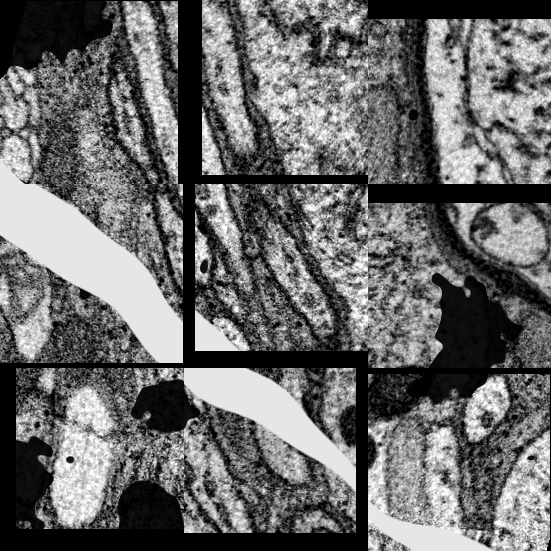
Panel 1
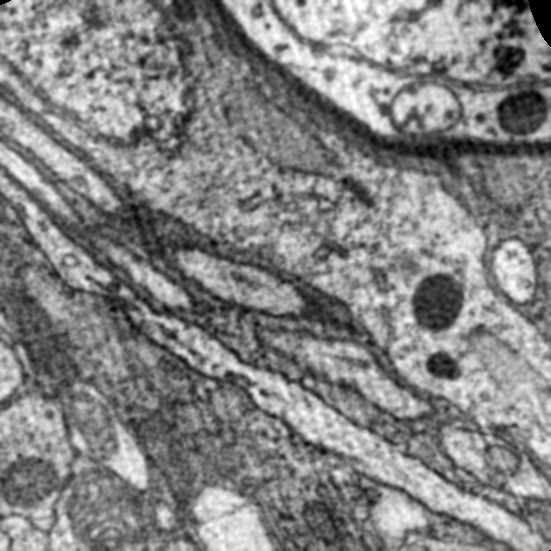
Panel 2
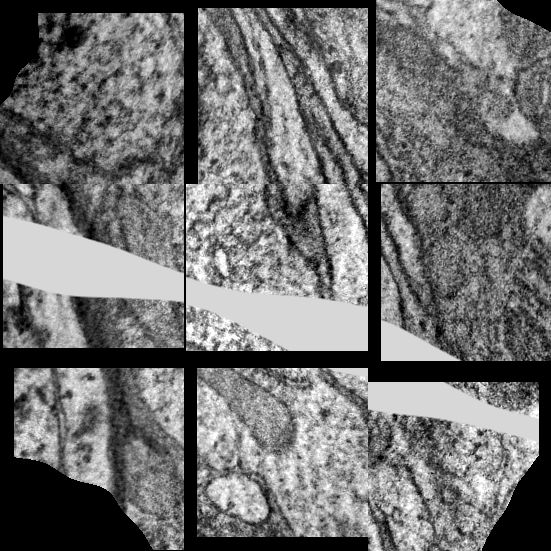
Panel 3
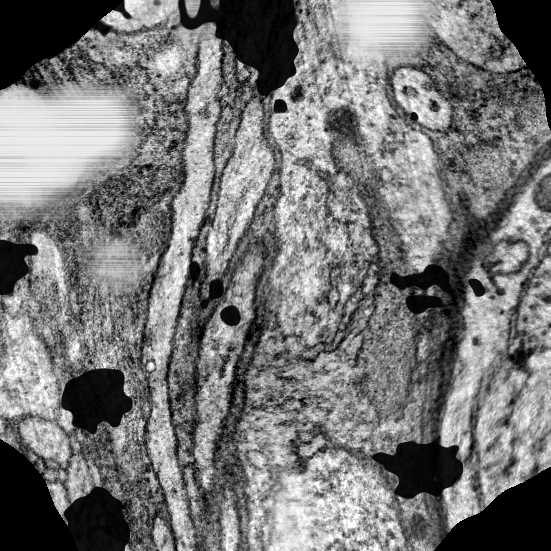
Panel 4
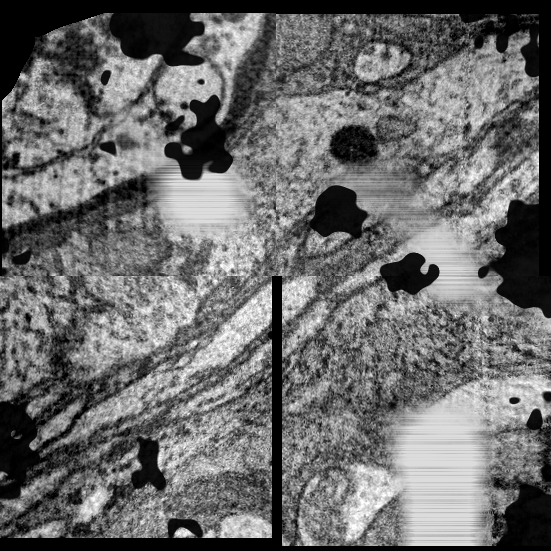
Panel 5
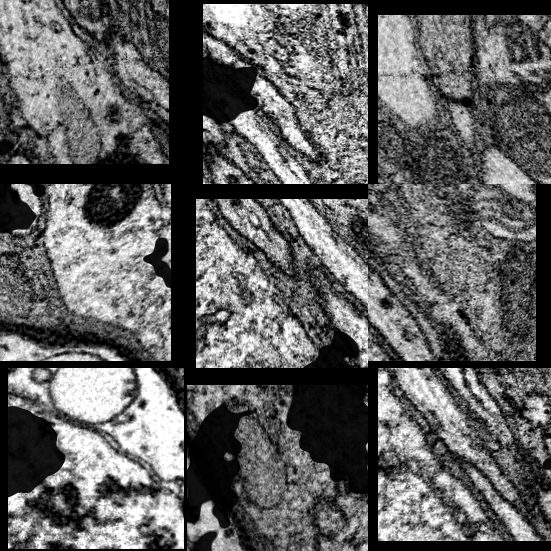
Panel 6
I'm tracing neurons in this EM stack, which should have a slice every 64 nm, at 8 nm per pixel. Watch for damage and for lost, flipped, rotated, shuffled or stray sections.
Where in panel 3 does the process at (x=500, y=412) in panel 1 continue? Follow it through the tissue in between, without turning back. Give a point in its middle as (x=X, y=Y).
(x=240, y=495)

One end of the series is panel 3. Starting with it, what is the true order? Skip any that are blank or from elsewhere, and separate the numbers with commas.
3, 4, 2, 1, 6, 5

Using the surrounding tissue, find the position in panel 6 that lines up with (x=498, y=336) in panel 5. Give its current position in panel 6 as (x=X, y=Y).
(x=325, y=50)

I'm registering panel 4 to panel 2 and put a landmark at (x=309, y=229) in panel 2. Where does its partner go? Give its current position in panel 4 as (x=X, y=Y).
(x=324, y=278)

